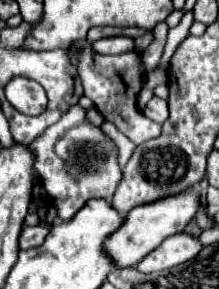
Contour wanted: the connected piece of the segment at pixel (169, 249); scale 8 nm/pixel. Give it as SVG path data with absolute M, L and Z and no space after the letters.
M187 231L175 233L175 235L167 237L155 251L151 251L143 261L139 261L137 269L141 269L143 273L171 269L179 263L193 259L201 251L201 247L203 245L201 245L199 237L195 237Z

